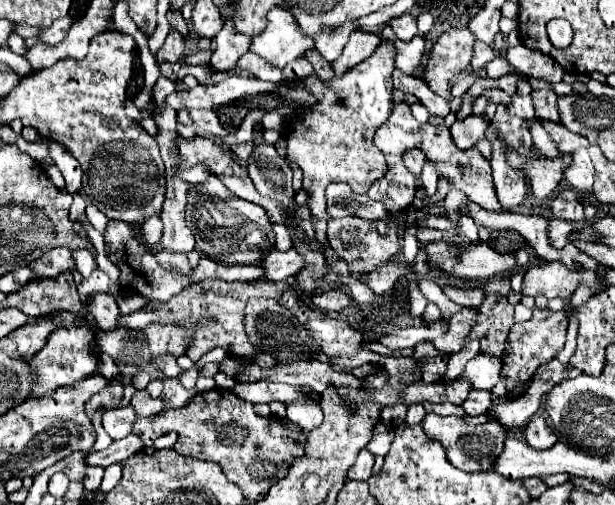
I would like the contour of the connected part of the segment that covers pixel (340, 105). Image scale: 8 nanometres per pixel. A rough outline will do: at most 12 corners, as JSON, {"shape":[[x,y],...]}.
{"shape":[[395,46],[341,78],[301,80],[317,98],[287,120],[313,214],[327,184],[365,194],[387,174],[373,144],[393,108]]}

